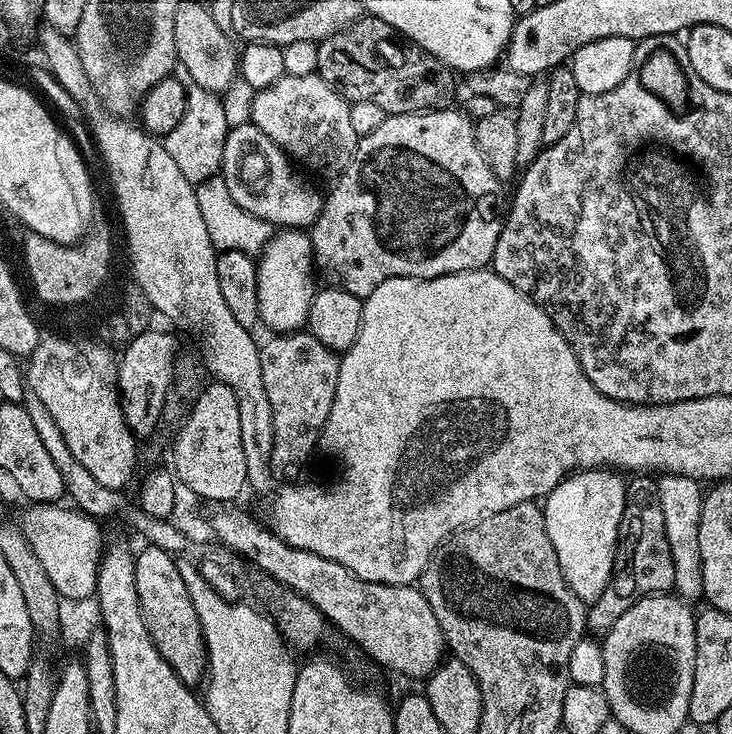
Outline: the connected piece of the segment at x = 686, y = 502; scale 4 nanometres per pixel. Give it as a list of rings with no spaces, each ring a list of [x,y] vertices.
[[[665,472],[656,480],[658,502],[666,522],[666,542],[670,542],[670,556],[674,558],[674,592],[681,600],[699,601],[704,595],[702,586],[702,554],[698,551],[698,522],[702,518],[705,489],[701,481]]]

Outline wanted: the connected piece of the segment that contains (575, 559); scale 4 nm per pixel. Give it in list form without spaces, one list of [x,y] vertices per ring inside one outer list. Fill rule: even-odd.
[[[585,468],[567,476],[543,501],[546,534],[550,534],[554,554],[558,554],[558,566],[562,566],[570,590],[585,605],[597,600],[612,577],[627,489],[625,477],[619,471]]]

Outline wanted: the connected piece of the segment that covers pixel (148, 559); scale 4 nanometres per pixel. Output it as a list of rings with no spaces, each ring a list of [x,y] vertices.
[[[144,546],[141,552],[135,553],[135,558],[134,586],[138,586],[138,606],[142,610],[142,622],[146,622],[146,630],[150,630],[154,646],[158,646],[158,654],[166,658],[166,662],[183,684],[199,685],[208,671],[208,651],[202,634],[202,622],[198,622],[198,610],[194,610],[190,590],[186,590],[186,582],[182,582],[182,574],[176,565],[177,557],[164,549]]]

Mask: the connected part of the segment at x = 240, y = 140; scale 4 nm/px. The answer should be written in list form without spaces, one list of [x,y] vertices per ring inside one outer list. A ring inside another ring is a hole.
[[[244,122],[229,127],[222,153],[220,172],[230,189],[230,194],[242,210],[250,210],[258,218],[281,229],[311,229],[324,206],[325,197],[319,196],[294,167],[293,161],[258,126]]]

